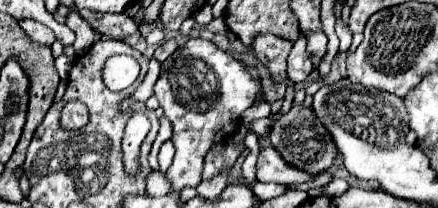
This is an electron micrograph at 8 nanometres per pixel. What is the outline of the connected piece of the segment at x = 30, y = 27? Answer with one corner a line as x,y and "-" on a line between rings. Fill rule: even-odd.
21,20
19,24
21,24
21,28
25,30
25,34
27,34
31,40
35,40
35,42
39,42
39,44
45,44
45,46
51,46
51,44
55,42
53,32
43,24
35,20

